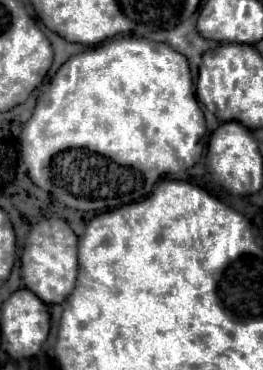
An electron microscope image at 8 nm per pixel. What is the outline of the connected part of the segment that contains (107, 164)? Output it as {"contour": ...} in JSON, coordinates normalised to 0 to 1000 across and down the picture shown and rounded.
{"contour":[[[456,97],[456,103],[403,108],[380,124],[365,124],[365,130],[342,130],[327,141],[289,146],[289,151],[259,157],[228,178],[228,189],[198,211],[183,243],[144,265],[137,292],[129,292],[114,324],[91,335],[76,384],[84,384],[84,432],[106,449],[106,476],[122,481],[122,492],[137,503],[152,503],[160,514],[190,519],[221,546],[243,546],[251,557],[266,557],[281,568],[312,568],[312,573],[411,573],[411,568],[456,562],[471,551],[525,546],[525,541],[555,535],[586,514],[586,497],[624,470],[639,476],[639,470],[669,470],[669,465],[730,454],[760,430],[776,400],[768,373],[783,362],[776,303],[760,297],[745,254],[738,254],[730,200],[722,200],[707,151],[684,146],[684,141],[669,141],[662,130],[646,130],[624,114],[586,114],[586,108],[517,97]]]}

